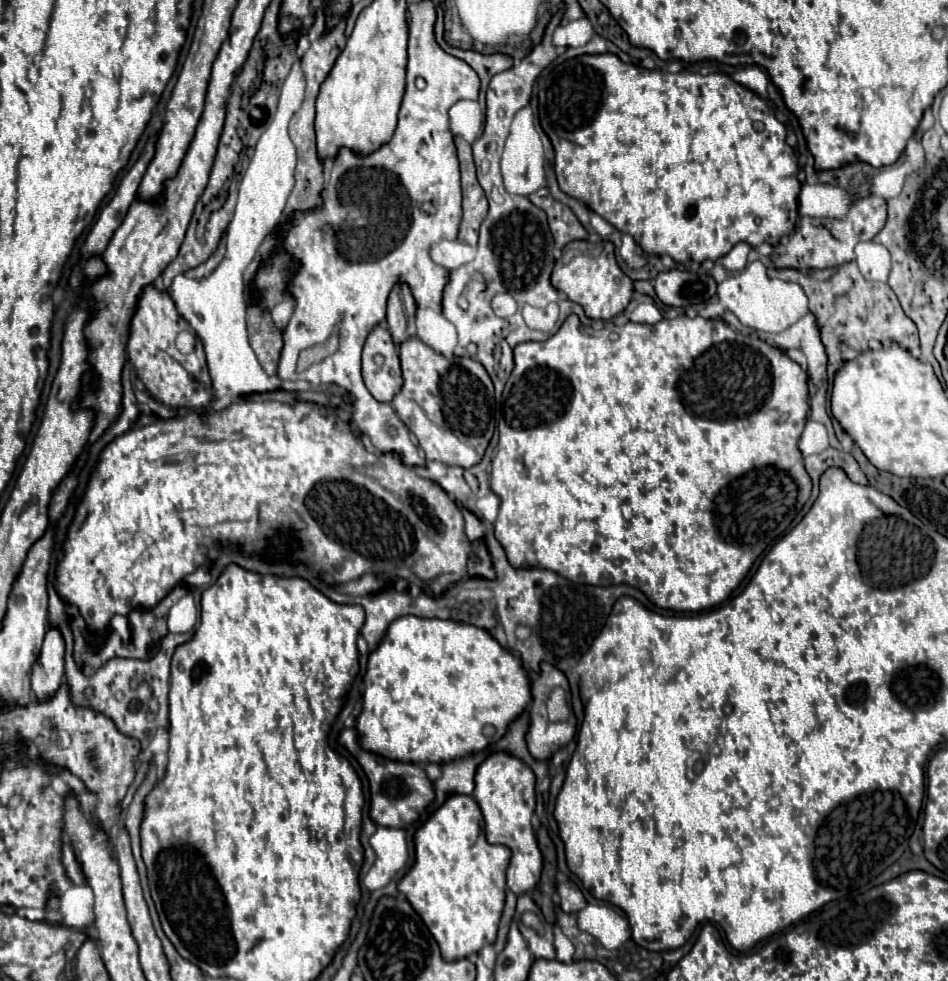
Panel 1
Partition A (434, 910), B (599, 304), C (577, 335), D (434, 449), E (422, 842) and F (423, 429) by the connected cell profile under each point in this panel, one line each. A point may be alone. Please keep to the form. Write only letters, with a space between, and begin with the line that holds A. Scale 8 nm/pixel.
A E
B
C
D F

